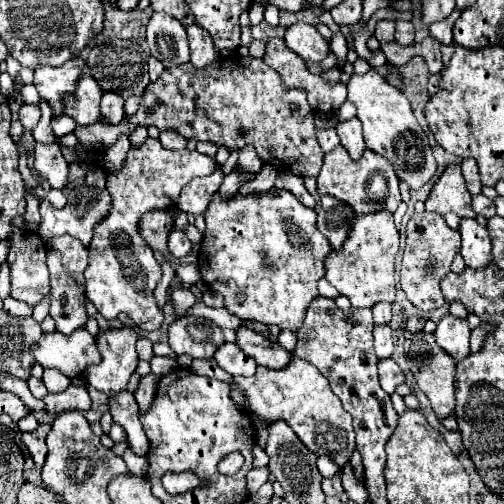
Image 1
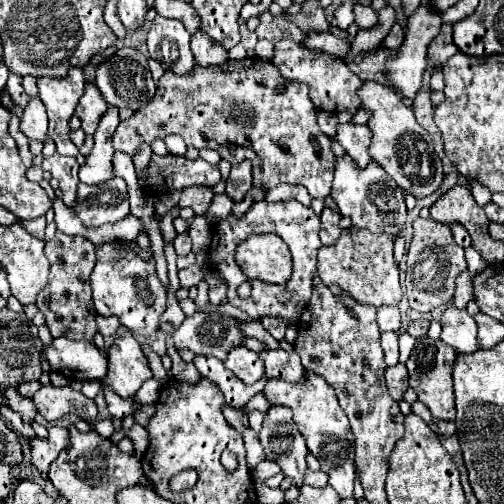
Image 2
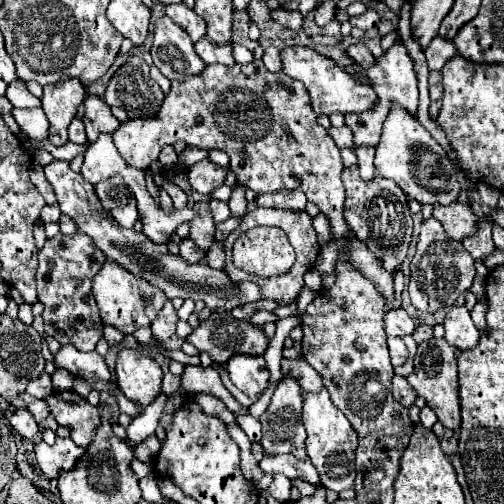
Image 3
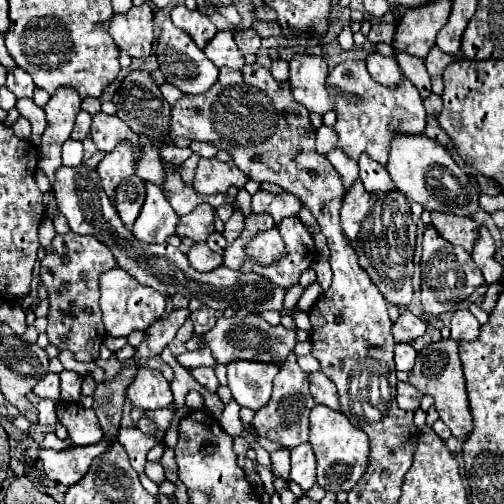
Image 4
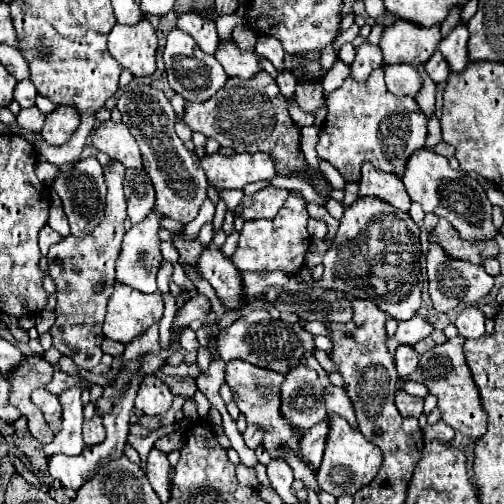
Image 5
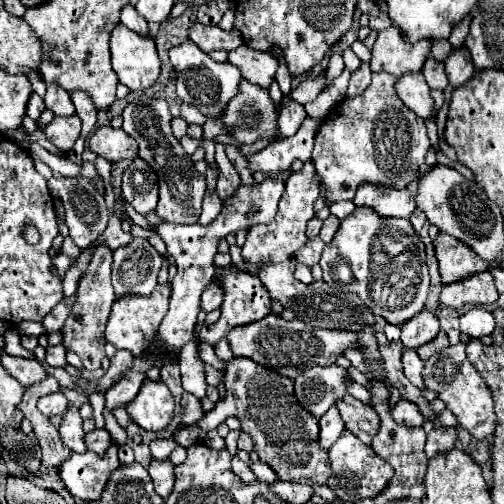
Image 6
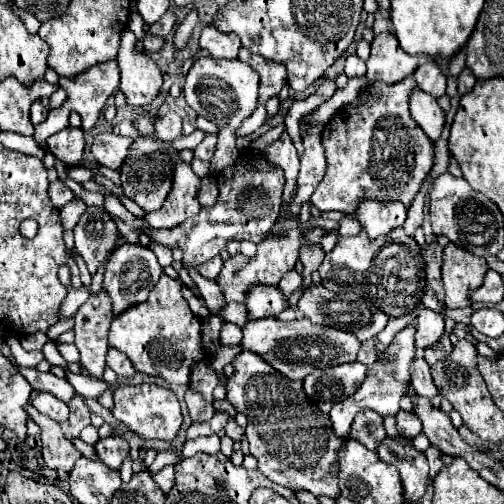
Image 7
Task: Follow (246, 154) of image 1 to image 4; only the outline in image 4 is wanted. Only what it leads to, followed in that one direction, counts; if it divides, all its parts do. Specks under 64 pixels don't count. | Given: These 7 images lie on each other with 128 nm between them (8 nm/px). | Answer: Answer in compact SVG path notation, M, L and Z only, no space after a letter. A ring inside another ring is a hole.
M234 210L230 220L224 224L224 238L226 238L226 242L236 240L240 236L242 228L244 228L244 214L240 210Z

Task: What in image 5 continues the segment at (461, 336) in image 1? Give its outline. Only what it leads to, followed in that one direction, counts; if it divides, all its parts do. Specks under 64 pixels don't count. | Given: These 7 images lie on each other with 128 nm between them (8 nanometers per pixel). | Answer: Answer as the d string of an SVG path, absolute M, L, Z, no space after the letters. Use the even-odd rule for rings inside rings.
M468 306L460 312L460 316L456 318L456 328L458 328L458 334L462 338L480 338L484 334L484 314L474 308L474 306Z

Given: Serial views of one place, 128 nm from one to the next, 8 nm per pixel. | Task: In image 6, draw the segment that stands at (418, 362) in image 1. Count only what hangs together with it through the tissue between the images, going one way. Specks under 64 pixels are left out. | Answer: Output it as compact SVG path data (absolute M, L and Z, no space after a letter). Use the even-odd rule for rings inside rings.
M460 342L456 346L448 346L442 352L436 352L434 356L430 356L424 362L422 378L424 378L426 388L434 390L438 394L438 398L446 404L446 408L456 416L458 424L462 428L466 428L474 438L484 440L484 438L492 436L492 432L496 428L494 404L492 404L492 396L488 392L488 386L484 384L482 376L478 376L476 368L468 362L464 348L466 348L466 344Z

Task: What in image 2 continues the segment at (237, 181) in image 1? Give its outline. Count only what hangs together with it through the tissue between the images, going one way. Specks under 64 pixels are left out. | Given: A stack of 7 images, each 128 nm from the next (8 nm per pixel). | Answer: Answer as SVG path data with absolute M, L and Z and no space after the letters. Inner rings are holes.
M226 192L216 194L214 200L212 200L212 204L210 204L210 212L206 214L208 224L214 224L216 220L222 220L224 216L228 216L232 212L232 206L234 206L234 200L228 198Z

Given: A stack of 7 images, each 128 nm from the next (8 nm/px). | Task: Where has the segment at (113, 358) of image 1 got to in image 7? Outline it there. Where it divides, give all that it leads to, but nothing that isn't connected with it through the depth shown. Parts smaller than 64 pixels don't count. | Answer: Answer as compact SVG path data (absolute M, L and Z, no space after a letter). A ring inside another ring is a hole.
M138 384L138 386L124 386L114 392L114 408L112 414L116 420L124 422L132 432L136 432L142 438L160 438L160 440L172 440L182 424L180 404L176 400L176 394L164 386L158 384Z

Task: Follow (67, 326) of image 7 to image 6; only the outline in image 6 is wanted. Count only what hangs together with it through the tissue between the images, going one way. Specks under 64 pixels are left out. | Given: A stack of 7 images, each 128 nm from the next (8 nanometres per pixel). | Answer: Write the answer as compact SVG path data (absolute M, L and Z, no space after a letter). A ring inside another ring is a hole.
M23 321L20 322L15 330L20 335L28 335L28 336L40 336L46 335L45 330L43 329L41 323L33 322L33 321Z

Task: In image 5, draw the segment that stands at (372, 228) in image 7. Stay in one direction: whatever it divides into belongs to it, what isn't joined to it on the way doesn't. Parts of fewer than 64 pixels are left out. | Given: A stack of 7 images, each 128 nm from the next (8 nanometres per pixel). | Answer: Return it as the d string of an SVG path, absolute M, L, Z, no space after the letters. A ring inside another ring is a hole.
M370 162L362 164L360 196L376 196L402 210L410 208L410 196L406 194L400 178L396 174L386 174L384 170L372 168Z

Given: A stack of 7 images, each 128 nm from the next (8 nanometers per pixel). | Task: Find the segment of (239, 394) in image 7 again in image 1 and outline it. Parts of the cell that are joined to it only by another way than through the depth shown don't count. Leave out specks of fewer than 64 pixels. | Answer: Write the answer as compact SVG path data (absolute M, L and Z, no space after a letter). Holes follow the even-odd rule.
M222 344L214 354L216 364L234 376L252 376L256 372L256 362L246 356L236 344Z

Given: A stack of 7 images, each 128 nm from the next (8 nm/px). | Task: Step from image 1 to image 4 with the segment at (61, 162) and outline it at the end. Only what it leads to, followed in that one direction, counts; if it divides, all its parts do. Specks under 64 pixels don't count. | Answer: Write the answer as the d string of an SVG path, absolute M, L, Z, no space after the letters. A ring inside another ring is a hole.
M60 166L54 174L54 188L52 188L60 212L66 216L72 232L76 234L90 234L98 238L102 244L110 248L110 252L116 258L116 264L124 268L130 276L134 276L142 286L150 286L158 290L164 296L184 294L188 300L200 298L204 306L212 310L224 312L226 308L232 310L252 310L252 312L264 312L264 310L282 310L284 290L266 280L260 274L242 274L236 270L228 270L226 266L218 266L210 272L198 272L190 266L184 252L170 244L146 244L138 240L120 220L118 212L109 201L96 170L90 170L86 166Z

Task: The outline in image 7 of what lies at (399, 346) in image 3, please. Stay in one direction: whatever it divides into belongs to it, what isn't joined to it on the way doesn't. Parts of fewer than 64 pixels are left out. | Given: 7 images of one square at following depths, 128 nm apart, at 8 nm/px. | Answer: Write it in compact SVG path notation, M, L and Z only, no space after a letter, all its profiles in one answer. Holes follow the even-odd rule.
M414 358L410 364L410 382L414 386L414 390L420 396L426 398L434 398L438 394L438 388L432 384L432 376L430 376L430 366L426 364L424 358Z

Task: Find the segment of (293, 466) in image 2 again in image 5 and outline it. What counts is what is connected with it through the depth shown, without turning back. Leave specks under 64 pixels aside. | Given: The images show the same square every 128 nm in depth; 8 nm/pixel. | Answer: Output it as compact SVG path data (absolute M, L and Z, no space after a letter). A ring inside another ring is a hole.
M310 356L306 360L306 364L294 366L290 368L290 372L284 378L282 384L282 404L280 404L280 414L282 418L292 424L296 428L298 434L308 432L314 424L318 424L320 420L326 418L326 408L324 408L324 400L322 400L322 392L324 388L330 384L326 372L322 370L322 366L316 362L314 356ZM250 424L242 436L244 436L244 442L246 442L246 446L254 450L256 446L260 446L260 444L262 444L264 428L260 428L260 426L252 426L252 424Z

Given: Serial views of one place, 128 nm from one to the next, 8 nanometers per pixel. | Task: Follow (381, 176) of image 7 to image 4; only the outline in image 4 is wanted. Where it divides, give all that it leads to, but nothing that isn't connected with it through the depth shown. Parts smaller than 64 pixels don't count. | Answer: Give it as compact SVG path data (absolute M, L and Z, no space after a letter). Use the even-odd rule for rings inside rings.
M344 60L330 72L328 84L332 84L332 88L336 90L334 94L342 90L342 92L354 92L362 98L362 102L346 102L338 98L338 104L334 108L338 114L338 120L334 124L334 130L340 136L338 148L342 148L352 160L358 160L362 152L368 152L372 160L386 164L388 144L394 132L400 132L400 134L404 132L422 134L424 132L426 110L422 106L418 88L406 76L402 76L394 88L380 86L367 72L364 60Z

